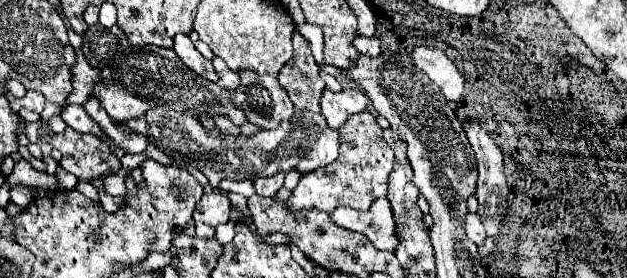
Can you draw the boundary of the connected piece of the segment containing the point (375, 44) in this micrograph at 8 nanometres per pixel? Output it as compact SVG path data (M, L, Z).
M357 36L353 40L353 44L357 46L357 50L361 54L369 54L369 56L377 56L381 52L381 40L377 36L371 36L371 38L363 38L363 36Z

